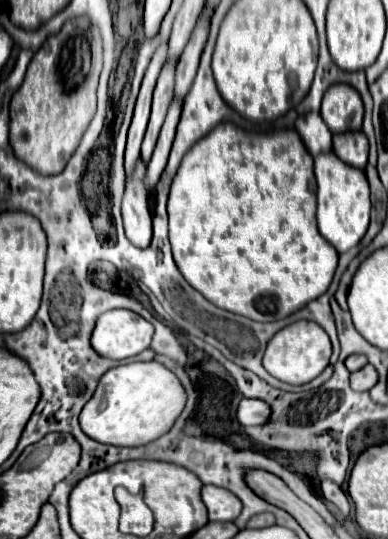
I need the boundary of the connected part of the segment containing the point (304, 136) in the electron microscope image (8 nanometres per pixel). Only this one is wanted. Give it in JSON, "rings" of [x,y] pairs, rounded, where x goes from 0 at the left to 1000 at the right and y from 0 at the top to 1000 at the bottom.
{"rings":[[[817,208],[771,215],[760,226],[760,241],[771,245],[771,252],[786,263],[802,289],[822,289],[822,286],[853,278],[853,245]]]}

